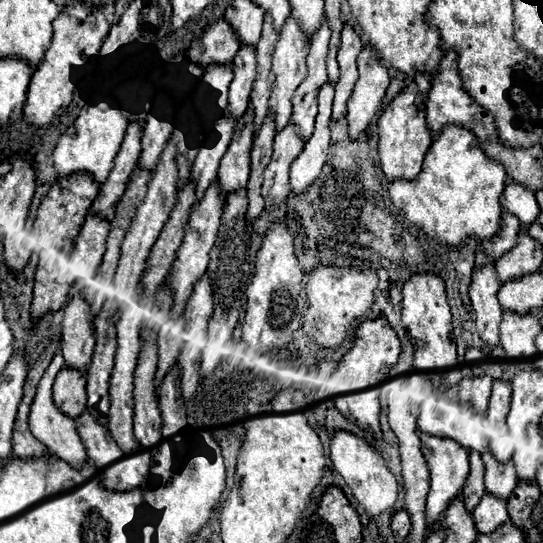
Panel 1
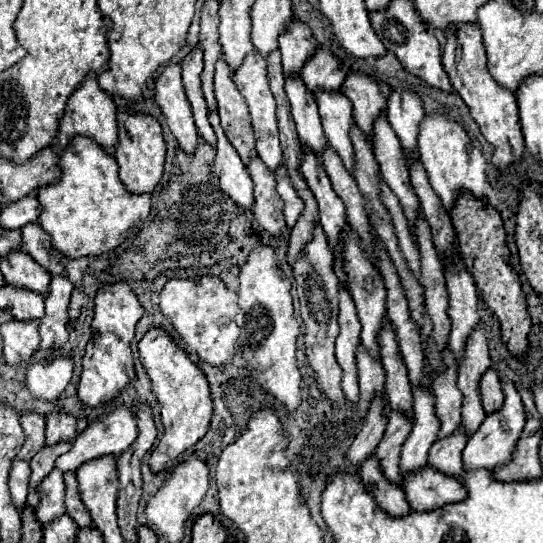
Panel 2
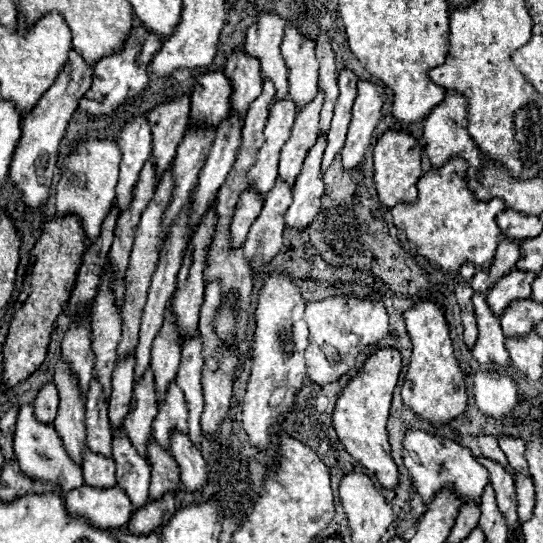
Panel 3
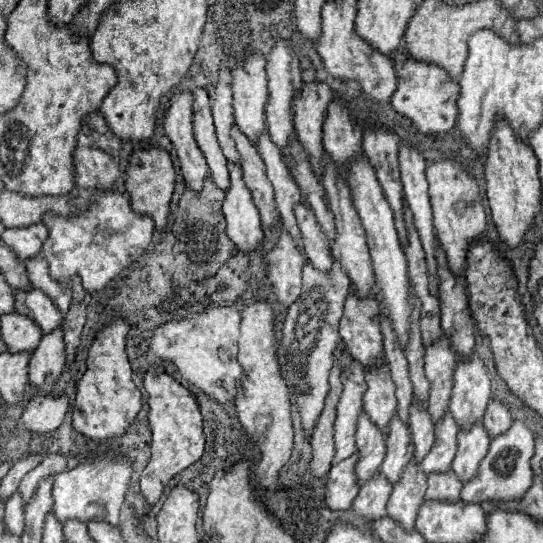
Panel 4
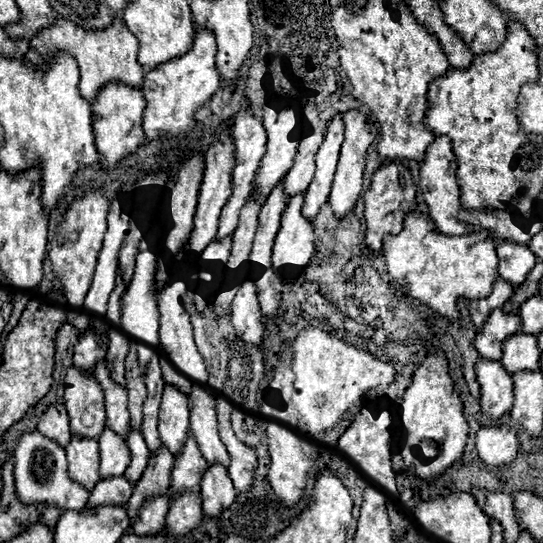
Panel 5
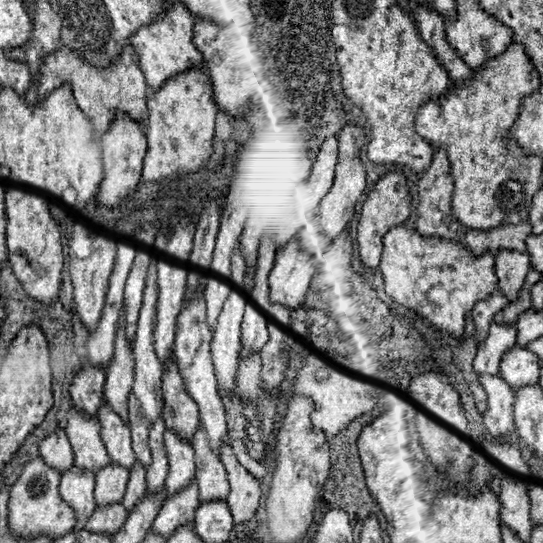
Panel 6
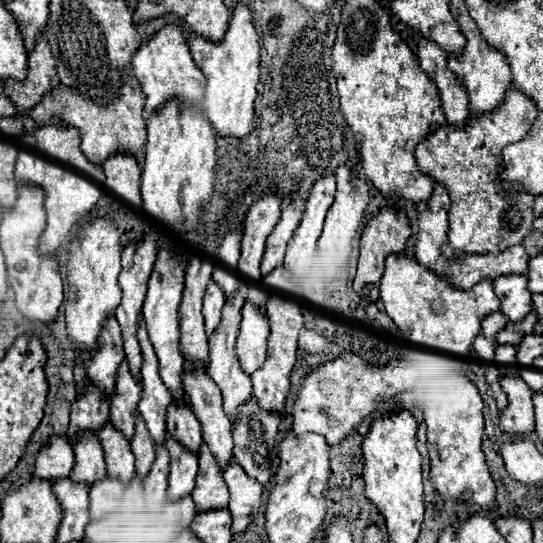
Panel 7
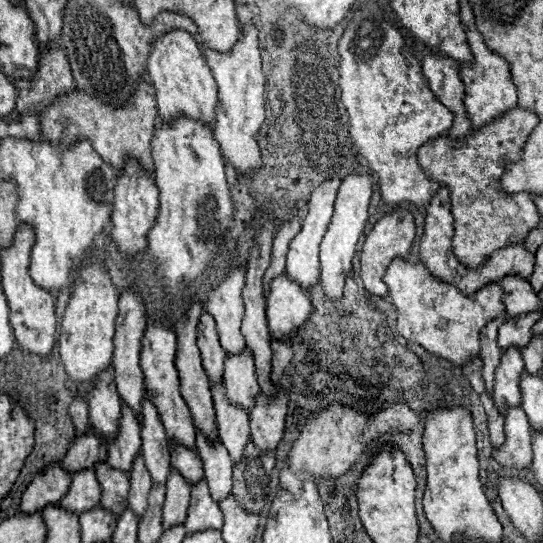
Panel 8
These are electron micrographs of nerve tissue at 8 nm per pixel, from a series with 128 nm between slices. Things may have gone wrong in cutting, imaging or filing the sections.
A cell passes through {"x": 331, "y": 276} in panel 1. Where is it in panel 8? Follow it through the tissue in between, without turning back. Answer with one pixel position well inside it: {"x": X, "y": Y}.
{"x": 331, "y": 443}

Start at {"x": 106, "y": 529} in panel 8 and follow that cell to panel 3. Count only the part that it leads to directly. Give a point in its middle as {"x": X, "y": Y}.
{"x": 99, "y": 437}

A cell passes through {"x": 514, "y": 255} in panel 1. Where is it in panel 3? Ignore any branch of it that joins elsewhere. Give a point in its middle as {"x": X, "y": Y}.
{"x": 517, "y": 286}

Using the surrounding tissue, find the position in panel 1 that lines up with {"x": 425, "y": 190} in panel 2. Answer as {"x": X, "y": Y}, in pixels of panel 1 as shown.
{"x": 113, "y": 192}

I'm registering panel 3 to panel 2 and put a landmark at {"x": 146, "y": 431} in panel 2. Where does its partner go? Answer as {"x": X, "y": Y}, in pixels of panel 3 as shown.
{"x": 396, "y": 431}

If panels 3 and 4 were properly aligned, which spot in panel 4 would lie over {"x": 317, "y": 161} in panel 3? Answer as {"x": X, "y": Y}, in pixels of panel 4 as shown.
{"x": 225, "y": 161}

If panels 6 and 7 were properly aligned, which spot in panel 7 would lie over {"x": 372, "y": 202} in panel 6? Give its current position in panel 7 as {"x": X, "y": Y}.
{"x": 372, "y": 213}

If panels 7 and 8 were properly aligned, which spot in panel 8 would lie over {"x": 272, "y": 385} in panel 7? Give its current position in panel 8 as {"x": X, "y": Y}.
{"x": 266, "y": 400}

